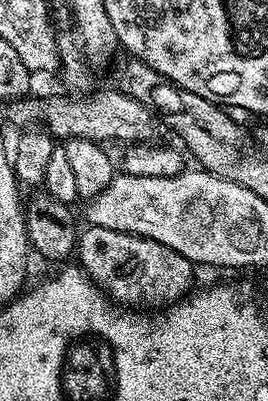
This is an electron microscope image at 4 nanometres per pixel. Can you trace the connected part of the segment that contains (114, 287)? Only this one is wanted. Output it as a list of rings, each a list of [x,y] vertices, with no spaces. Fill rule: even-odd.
[[[97,225],[85,230],[85,233],[83,230],[78,237],[79,268],[83,269],[88,274],[89,281],[107,294],[117,306],[167,306],[181,300],[193,288],[194,266],[185,257],[178,255],[178,251],[154,239],[146,239],[133,233],[110,231]]]

